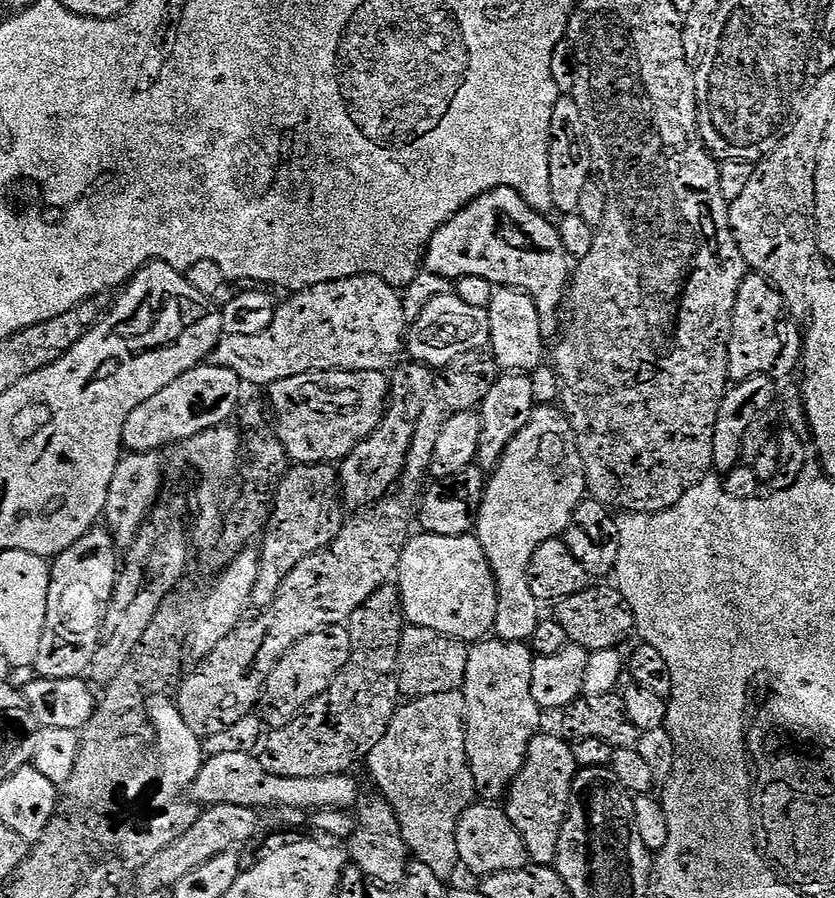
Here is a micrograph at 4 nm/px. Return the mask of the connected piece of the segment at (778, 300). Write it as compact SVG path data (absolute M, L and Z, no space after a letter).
M759 274L745 275L744 281L734 302L732 311L732 330L728 333L728 378L729 381L739 382L751 376L771 376L781 378L797 371L802 360L802 332L788 321L784 313L786 301L763 276Z

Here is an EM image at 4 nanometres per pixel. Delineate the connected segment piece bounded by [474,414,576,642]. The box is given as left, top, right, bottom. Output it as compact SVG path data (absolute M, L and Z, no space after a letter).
M536 414L504 447L504 455L491 469L482 489L482 499L474 512L474 524L477 529L488 528L486 551L496 582L494 636L497 640L528 642L535 632L538 604L526 583L530 554L542 542L557 537L556 518L569 519L576 500L567 484L556 480L559 464L560 436L552 429L550 417Z

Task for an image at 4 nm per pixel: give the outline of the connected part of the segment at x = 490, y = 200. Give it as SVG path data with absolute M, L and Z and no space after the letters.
M495 188L489 192L483 192L482 195L474 197L464 208L455 212L435 233L433 233L426 241L426 247L422 252L422 268L429 272L432 276L441 276L444 280L449 282L455 282L460 279L461 276L477 276L478 278L486 278L493 286L503 286L506 288L517 288L519 292L525 292L527 296L532 297L535 301L537 309L541 313L548 312L552 307L557 307L558 301L562 296L562 285L566 280L566 272L564 276L564 260L566 261L566 253L560 244L560 238L557 233L557 225L548 221L547 215L533 211L524 199L514 190L509 188Z

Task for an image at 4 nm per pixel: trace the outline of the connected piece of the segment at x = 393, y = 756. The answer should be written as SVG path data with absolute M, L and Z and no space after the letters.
M438 692L421 696L405 708L397 707L388 727L372 745L367 757L368 772L380 787L393 817L398 835L407 851L416 855L419 863L426 865L434 875L445 882L451 881L452 871L458 868L456 855L456 823L474 800L472 774L462 747L462 704L453 693Z

